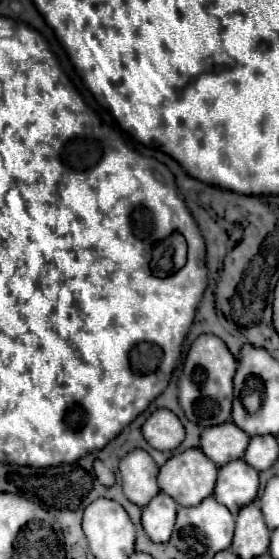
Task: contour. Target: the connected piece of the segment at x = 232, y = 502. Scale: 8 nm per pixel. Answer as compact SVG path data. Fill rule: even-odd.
M236 459L236 463L220 467L214 499L228 507L232 515L238 515L242 507L250 505L256 499L258 487L258 471L248 467L248 463L244 463L242 459Z

